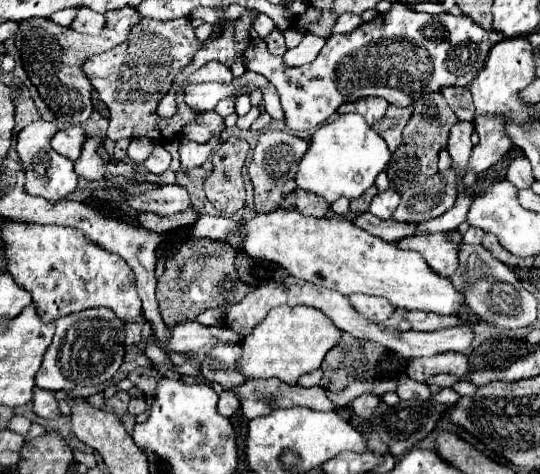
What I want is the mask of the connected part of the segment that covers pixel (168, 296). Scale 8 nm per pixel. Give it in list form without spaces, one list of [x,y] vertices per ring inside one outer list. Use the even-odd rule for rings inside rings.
[[[192,239],[188,241],[188,245],[192,247],[192,253],[204,253],[208,255],[206,267],[202,271],[202,275],[198,279],[194,279],[186,289],[178,289],[176,283],[172,281],[172,259],[166,265],[164,275],[158,279],[158,289],[156,289],[156,299],[160,305],[160,315],[164,319],[164,323],[174,325],[180,323],[184,319],[194,321],[198,313],[202,313],[204,309],[212,309],[212,307],[224,307],[230,303],[240,301],[246,293],[252,291],[250,285],[246,285],[244,281],[240,281],[234,259],[236,259],[236,249],[226,245],[226,243],[218,243],[212,239]]]

